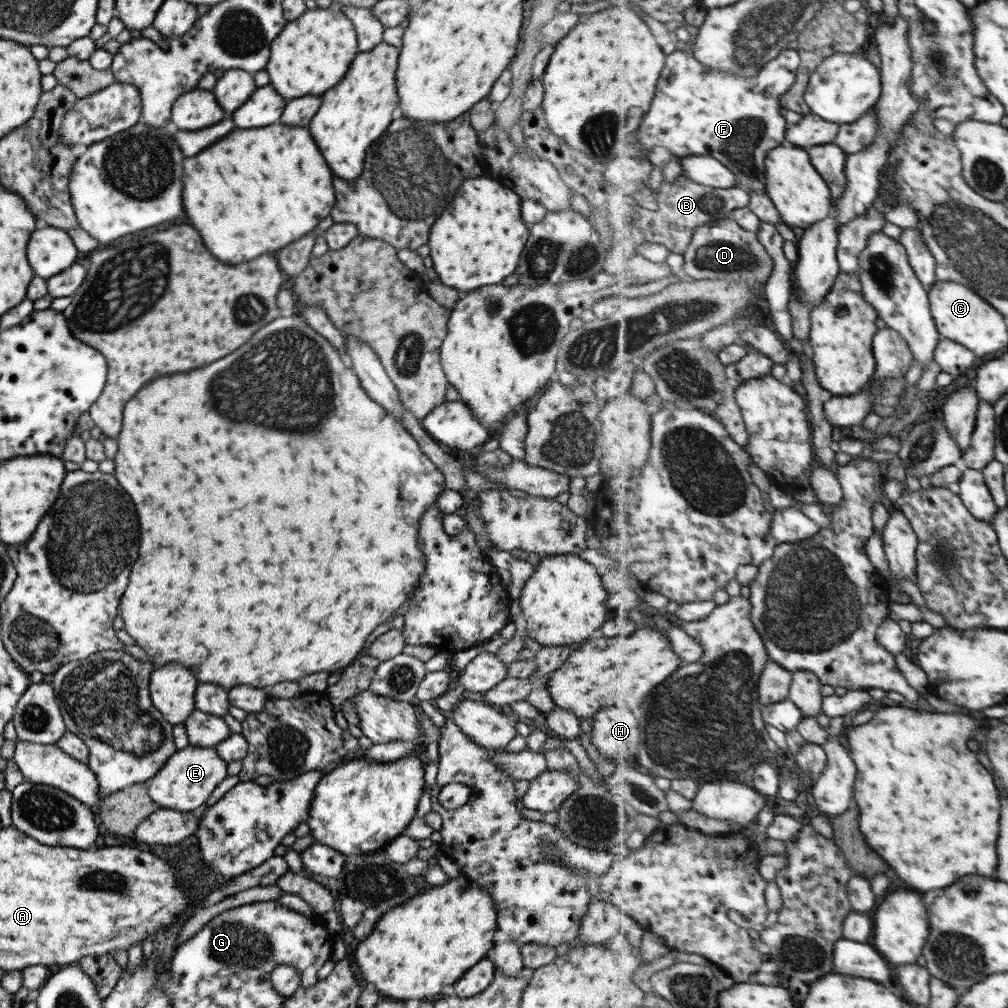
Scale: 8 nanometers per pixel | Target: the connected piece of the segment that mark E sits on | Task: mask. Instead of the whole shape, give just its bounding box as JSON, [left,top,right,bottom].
[147,745,226,812]

